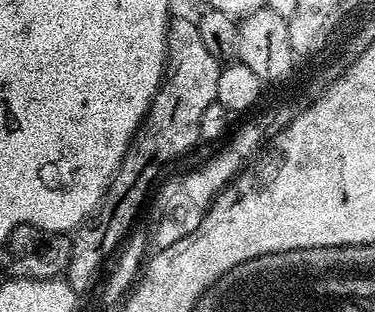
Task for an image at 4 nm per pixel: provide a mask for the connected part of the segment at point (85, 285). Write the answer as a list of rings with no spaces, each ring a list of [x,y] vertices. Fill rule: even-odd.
[[[175,16],[170,23],[166,72],[162,78],[162,86],[158,88],[154,104],[141,122],[132,148],[127,150],[122,164],[115,172],[114,180],[109,182],[109,188],[100,205],[100,217],[102,213],[102,221],[106,225],[91,224],[73,234],[70,262],[64,277],[79,295],[86,295],[94,284],[99,284],[98,272],[101,271],[106,256],[110,252],[113,254],[126,241],[132,229],[130,224],[137,219],[138,208],[145,203],[146,192],[149,191],[154,176],[161,171],[162,165],[184,156],[194,144],[199,144],[200,118],[204,116],[205,109],[218,100],[216,87],[220,83],[222,68],[218,58],[212,55],[212,51],[208,51],[208,47],[204,47],[204,39],[200,39],[197,24],[186,17]]]

